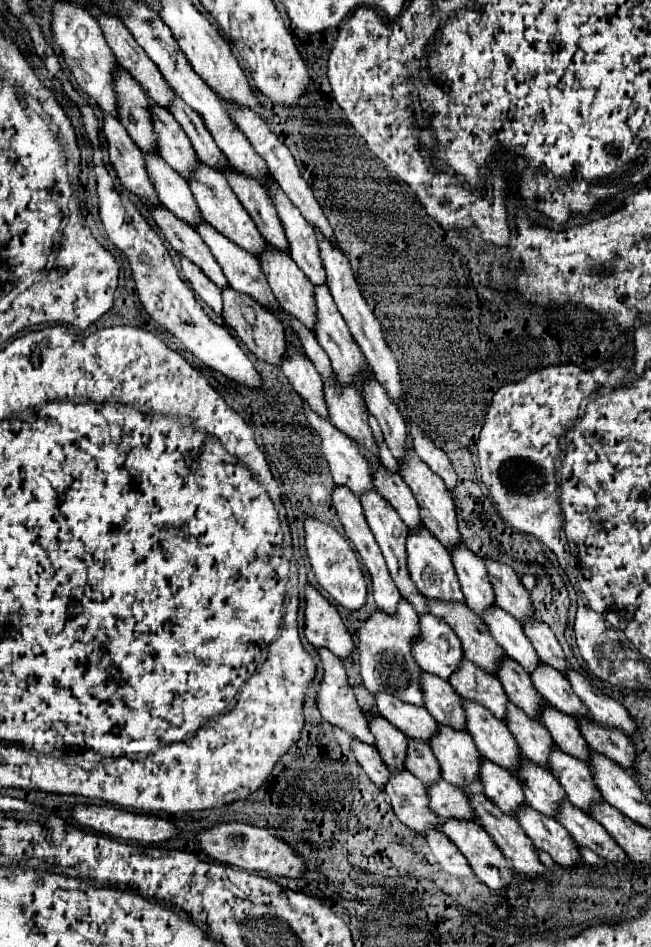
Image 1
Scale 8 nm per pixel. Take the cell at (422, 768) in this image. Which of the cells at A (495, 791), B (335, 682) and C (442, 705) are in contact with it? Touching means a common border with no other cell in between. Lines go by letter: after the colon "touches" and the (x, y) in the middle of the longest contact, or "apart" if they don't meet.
A: apart
B: apart
C: apart

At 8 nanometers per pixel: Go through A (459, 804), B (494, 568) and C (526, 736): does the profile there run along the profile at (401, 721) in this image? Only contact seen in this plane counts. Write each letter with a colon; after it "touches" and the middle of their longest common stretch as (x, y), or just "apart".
A: apart
B: apart
C: apart

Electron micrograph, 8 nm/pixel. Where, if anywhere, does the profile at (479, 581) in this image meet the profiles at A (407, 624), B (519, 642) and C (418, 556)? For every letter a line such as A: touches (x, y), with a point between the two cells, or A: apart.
A: apart
B: touches (486, 608)
C: touches (455, 573)

